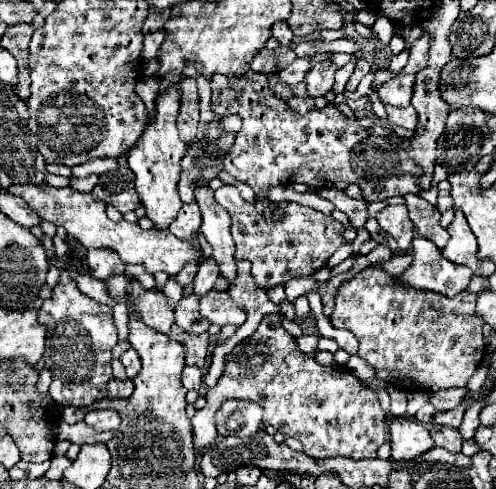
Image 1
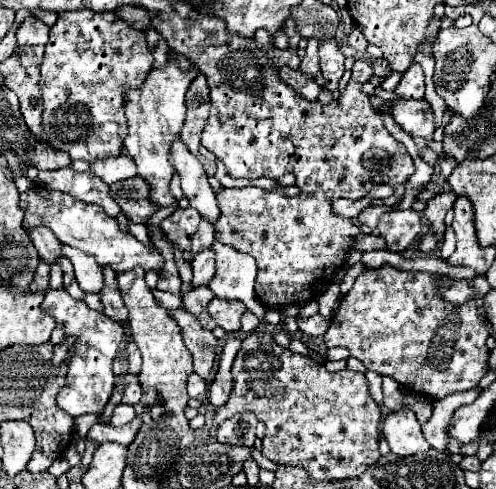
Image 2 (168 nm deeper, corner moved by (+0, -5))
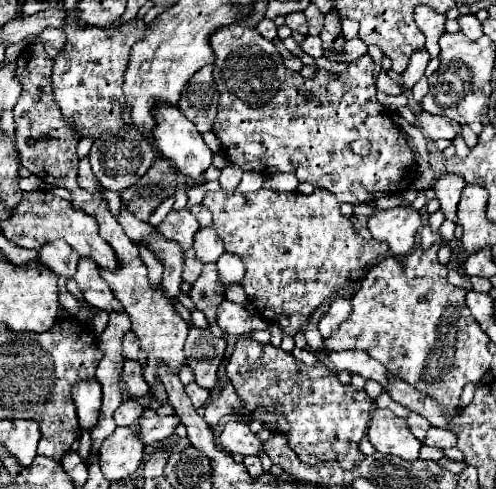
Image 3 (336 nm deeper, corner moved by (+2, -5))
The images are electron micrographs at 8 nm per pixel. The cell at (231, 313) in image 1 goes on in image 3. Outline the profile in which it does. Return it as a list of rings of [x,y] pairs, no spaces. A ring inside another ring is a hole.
[[[224,299],[224,301],[218,305],[216,315],[218,315],[216,323],[218,323],[220,329],[222,329],[226,335],[230,335],[230,337],[234,337],[234,335],[240,337],[240,335],[250,333],[250,331],[254,331],[254,329],[266,329],[266,327],[268,327],[268,323],[266,323],[264,317],[260,317],[260,315],[250,315],[244,307],[240,307],[240,305],[236,305],[236,303],[228,301],[228,299]]]

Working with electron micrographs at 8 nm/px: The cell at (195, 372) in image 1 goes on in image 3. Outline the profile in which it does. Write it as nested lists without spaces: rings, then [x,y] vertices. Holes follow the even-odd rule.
[[[190,383],[190,385],[186,385],[186,393],[188,393],[188,397],[192,399],[192,405],[194,407],[204,407],[206,403],[208,403],[208,397],[210,397],[210,393],[208,391],[204,391],[204,387],[200,387],[198,383]]]

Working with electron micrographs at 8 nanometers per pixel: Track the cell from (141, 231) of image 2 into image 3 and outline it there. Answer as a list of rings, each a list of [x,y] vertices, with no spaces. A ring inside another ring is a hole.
[[[104,191],[104,197],[108,201],[108,207],[110,211],[114,213],[114,217],[118,217],[122,213],[122,201],[120,201],[120,195],[118,193],[112,193],[112,191]]]

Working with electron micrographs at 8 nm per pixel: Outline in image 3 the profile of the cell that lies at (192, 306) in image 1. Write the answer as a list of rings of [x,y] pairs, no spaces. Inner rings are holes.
[[[216,265],[202,269],[202,275],[190,289],[190,299],[196,305],[196,309],[206,315],[208,323],[216,321],[216,307],[224,299],[224,287],[218,283]]]

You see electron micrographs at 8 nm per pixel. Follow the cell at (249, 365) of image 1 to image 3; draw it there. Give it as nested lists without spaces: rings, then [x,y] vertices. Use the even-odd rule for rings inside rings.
[[[240,337],[236,341],[234,353],[228,359],[226,375],[234,383],[234,389],[242,401],[242,407],[234,411],[232,417],[242,423],[260,421],[262,425],[266,425],[270,433],[282,433],[300,461],[308,465],[318,465],[324,461],[340,461],[344,471],[352,471],[366,457],[358,449],[358,445],[368,431],[370,399],[364,391],[354,391],[352,383],[346,383],[346,385],[340,383],[324,363],[306,365],[300,359],[296,359],[292,353],[280,347],[274,347],[270,343],[268,345],[258,343],[252,337]]]

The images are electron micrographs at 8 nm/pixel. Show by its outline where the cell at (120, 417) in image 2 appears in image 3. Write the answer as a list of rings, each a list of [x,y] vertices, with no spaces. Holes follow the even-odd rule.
[[[124,401],[116,413],[114,413],[114,419],[116,419],[116,425],[132,425],[140,415],[142,415],[144,407],[138,403],[138,401]]]

